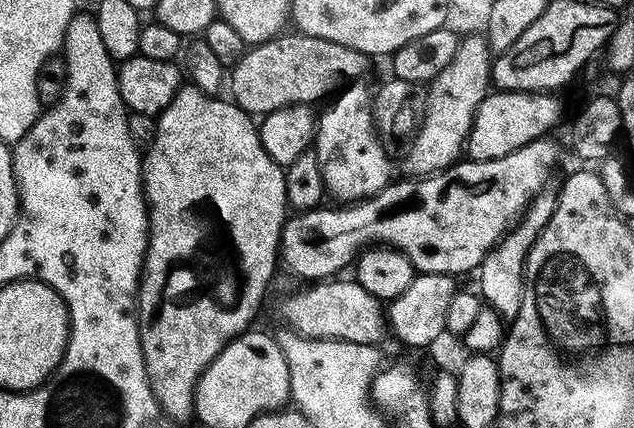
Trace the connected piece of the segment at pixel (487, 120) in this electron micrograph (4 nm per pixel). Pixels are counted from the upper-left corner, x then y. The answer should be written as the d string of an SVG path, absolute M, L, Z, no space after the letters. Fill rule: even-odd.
M521 90L489 92L478 104L475 122L465 142L466 154L473 161L509 155L534 139L545 137L560 118L560 102L552 92L531 94Z

